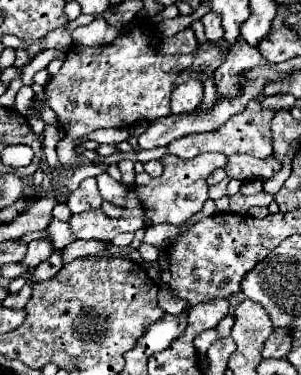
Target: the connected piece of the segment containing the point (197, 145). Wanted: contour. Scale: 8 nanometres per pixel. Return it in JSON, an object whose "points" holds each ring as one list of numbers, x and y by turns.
{"points":[[251,101,251,105,247,105,247,109,243,109,243,113,237,113,235,117,231,117,231,121,227,121,227,125,221,125,219,129,211,131,211,133,195,133,195,135,187,135,183,139,173,141,167,149,171,155,177,155,181,159,193,159,199,153,207,153,207,151,217,151,223,155,233,155,233,153,245,153,245,155,253,155,253,157,269,157,273,153,273,137,271,137,271,129,269,123,275,117,277,111,271,109,263,109,259,101]]}

